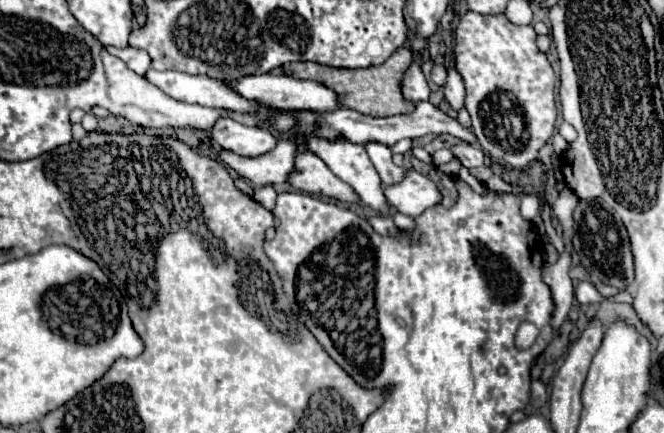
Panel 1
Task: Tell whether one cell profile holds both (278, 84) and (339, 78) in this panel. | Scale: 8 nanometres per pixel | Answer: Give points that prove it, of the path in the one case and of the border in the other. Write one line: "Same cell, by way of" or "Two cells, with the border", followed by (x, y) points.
Two cells, with the border (283, 74), (289, 74), (291, 77), (302, 80), (318, 81), (326, 85), (329, 89), (335, 91), (339, 98), (340, 106)

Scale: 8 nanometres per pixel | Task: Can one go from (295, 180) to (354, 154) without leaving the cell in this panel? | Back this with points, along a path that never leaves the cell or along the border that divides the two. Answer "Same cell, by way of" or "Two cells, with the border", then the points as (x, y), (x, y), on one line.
Two cells, with the border (304, 148), (321, 157), (339, 179), (348, 183), (359, 194), (361, 205)

